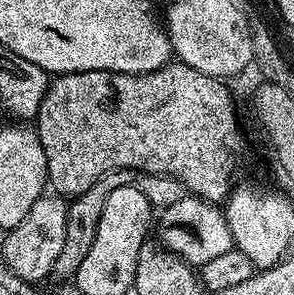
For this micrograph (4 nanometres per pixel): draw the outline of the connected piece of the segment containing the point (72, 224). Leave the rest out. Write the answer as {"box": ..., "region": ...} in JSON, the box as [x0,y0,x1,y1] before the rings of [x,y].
{"box":[53,170,188,279],"region":[[[112,170],[109,174],[105,174],[100,180],[96,180],[96,184],[92,184],[92,188],[88,188],[88,192],[78,195],[69,203],[66,212],[64,248],[54,265],[53,277],[55,279],[73,279],[74,273],[80,268],[80,260],[84,260],[84,256],[88,256],[88,248],[92,244],[92,240],[96,238],[96,224],[100,224],[100,212],[104,212],[104,200],[108,200],[108,195],[111,192],[116,192],[116,188],[132,186],[135,183],[145,189],[151,207],[158,212],[176,204],[176,200],[185,198],[188,194],[184,184],[180,184],[175,178],[169,178],[163,174],[139,174],[136,170]]]}

